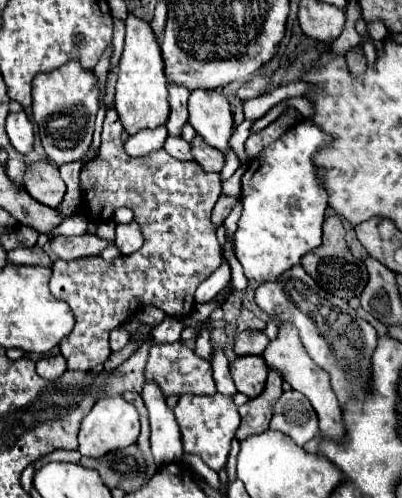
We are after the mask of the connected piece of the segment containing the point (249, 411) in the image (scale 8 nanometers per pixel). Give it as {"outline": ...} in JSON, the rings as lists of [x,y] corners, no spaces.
{"outline":[[[269,370],[269,378],[267,378],[267,386],[265,386],[263,394],[259,394],[257,398],[249,400],[247,404],[243,404],[239,408],[241,426],[233,438],[233,446],[231,446],[229,460],[227,460],[229,482],[235,480],[235,464],[237,464],[237,452],[239,452],[241,440],[245,440],[251,434],[261,434],[269,428],[273,406],[279,400],[279,396],[283,394],[281,386],[283,386],[283,376],[279,374],[279,370]]]}

